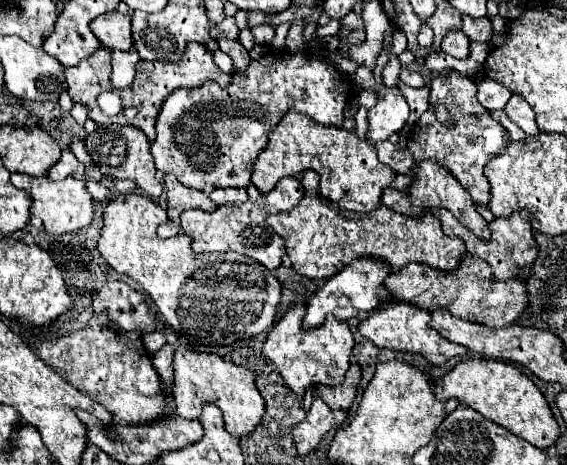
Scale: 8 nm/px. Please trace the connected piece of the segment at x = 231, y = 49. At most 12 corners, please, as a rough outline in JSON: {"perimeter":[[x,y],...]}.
{"perimeter":[[217,36],[219,48],[233,58],[235,70],[251,62],[241,42]]}

